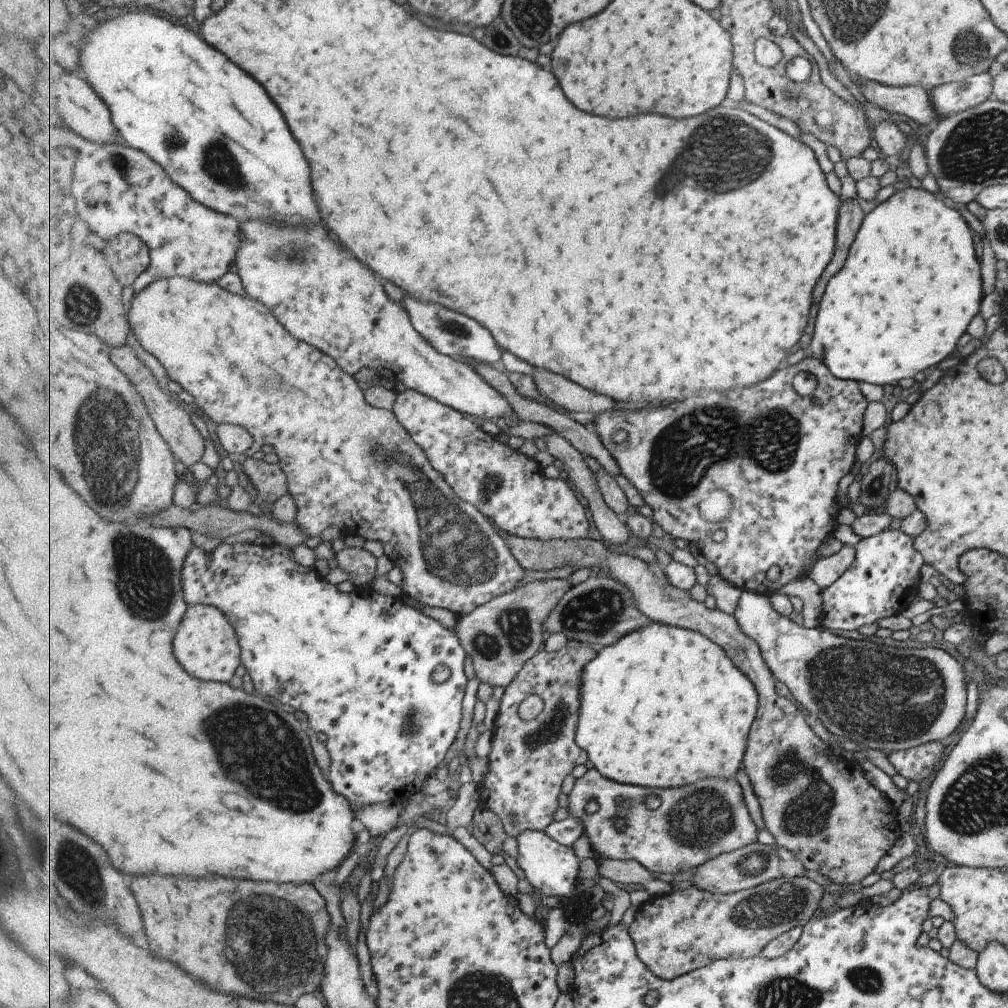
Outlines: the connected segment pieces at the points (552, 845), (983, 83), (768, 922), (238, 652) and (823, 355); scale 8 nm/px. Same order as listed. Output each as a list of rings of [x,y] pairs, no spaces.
[[[528,829],[516,838],[519,844],[518,861],[531,884],[542,892],[542,896],[564,896],[569,901],[576,892],[576,880],[582,864],[574,848],[560,844],[546,831]]]
[[[978,73],[966,76],[961,82],[941,84],[928,92],[931,104],[941,119],[974,108],[992,98],[992,83],[992,76]]]
[[[814,875],[809,876],[797,876],[797,877],[788,877],[784,876],[782,878],[764,883],[763,885],[746,889],[737,893],[730,893],[729,895],[719,895],[716,893],[712,893],[710,891],[705,891],[704,889],[700,889],[698,887],[688,887],[687,889],[681,889],[679,891],[670,893],[669,895],[664,896],[651,896],[651,898],[642,904],[640,909],[638,910],[635,921],[630,925],[631,933],[633,934],[636,946],[639,950],[640,958],[643,959],[645,963],[657,975],[660,975],[665,979],[675,979],[681,977],[682,975],[688,974],[689,972],[695,971],[696,969],[711,965],[713,962],[716,962],[720,959],[729,959],[730,957],[738,957],[738,958],[752,958],[757,957],[762,954],[764,948],[770,945],[775,938],[778,938],[780,935],[787,933],[789,930],[792,930],[797,926],[806,926],[808,924],[808,920],[814,916],[814,912],[818,911],[818,906],[821,905],[820,900],[824,898],[824,888],[818,884],[818,877]]]
[[[189,605],[176,637],[176,654],[188,672],[204,680],[230,682],[243,664],[243,645],[235,623],[216,605]]]
[[[924,188],[902,189],[880,203],[863,218],[844,266],[826,286],[808,354],[821,359],[839,379],[877,385],[898,383],[930,366],[948,364],[984,297],[973,234],[958,208],[946,206]]]

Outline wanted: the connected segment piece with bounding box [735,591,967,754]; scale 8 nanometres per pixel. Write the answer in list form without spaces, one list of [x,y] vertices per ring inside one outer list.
[[[742,591],[738,610],[735,612],[736,618],[742,627],[742,630],[750,635],[754,640],[760,643],[764,658],[770,665],[770,668],[775,672],[776,678],[784,682],[795,698],[803,704],[812,717],[818,718],[823,722],[824,728],[827,728],[834,736],[840,739],[852,740],[860,744],[862,748],[874,748],[889,754],[892,751],[903,751],[912,747],[920,746],[921,744],[944,740],[946,736],[950,736],[957,726],[962,722],[965,716],[966,706],[966,688],[965,671],[962,664],[948,652],[935,648],[899,648],[891,647],[884,644],[876,644],[874,641],[848,639],[842,636],[833,634],[828,629],[818,626],[813,629],[806,628],[802,624],[798,624],[789,617],[782,616],[774,606],[770,595],[757,593],[754,591]]]

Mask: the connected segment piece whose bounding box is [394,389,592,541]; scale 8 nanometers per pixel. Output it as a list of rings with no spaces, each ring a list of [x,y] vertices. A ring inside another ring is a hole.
[[[414,389],[399,393],[394,411],[416,442],[429,454],[436,470],[439,470],[455,488],[456,494],[472,502],[486,516],[491,517],[504,534],[543,541],[585,539],[590,536],[592,528],[588,508],[578,498],[574,484],[562,478],[546,478],[540,470],[541,464],[534,456],[526,456],[510,448],[507,443],[500,440],[500,436],[486,432],[480,424],[481,421]]]

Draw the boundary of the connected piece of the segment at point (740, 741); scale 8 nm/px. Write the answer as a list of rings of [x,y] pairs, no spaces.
[[[651,623],[620,639],[616,644],[601,648],[600,654],[586,667],[583,676],[583,705],[577,741],[591,754],[591,762],[604,776],[629,785],[670,789],[688,786],[702,778],[734,779],[736,774],[745,768],[747,748],[756,719],[759,717],[760,705],[761,696],[755,682],[735,663],[735,659],[723,646],[720,646],[720,643],[694,629],[675,627],[666,623]]]

